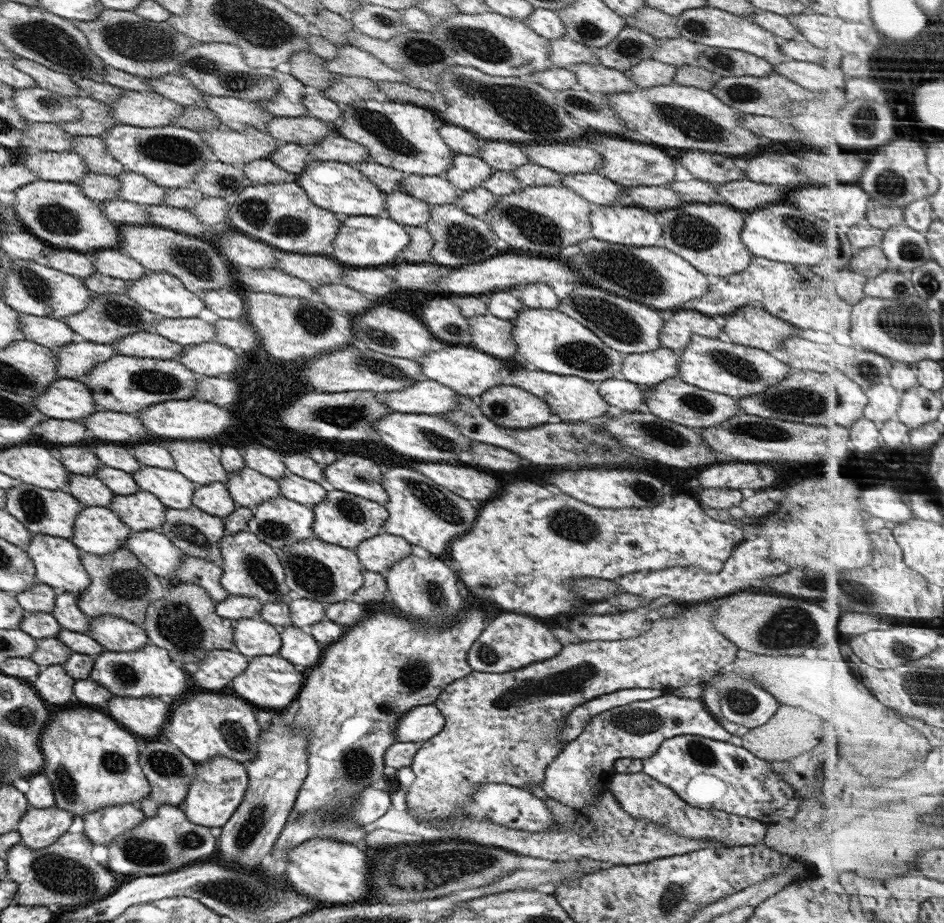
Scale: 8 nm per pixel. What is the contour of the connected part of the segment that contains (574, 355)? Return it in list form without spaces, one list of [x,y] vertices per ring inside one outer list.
[[[524,308],[513,318],[511,338],[516,346],[516,365],[559,376],[578,376],[593,382],[621,379],[623,354],[603,344],[590,330],[557,310]]]

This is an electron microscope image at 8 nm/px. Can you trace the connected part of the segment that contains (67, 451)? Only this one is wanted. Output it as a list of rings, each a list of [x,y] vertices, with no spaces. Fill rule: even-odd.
[[[61,445],[53,452],[70,474],[92,477],[97,468],[101,466],[100,460],[91,454],[91,449],[86,445]]]

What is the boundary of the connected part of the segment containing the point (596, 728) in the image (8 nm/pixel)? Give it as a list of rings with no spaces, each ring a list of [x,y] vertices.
[[[664,692],[657,698],[616,706],[589,717],[583,731],[563,745],[560,754],[547,764],[542,780],[548,798],[572,809],[593,805],[614,775],[613,763],[619,758],[647,758],[663,740],[681,735],[697,735],[740,746],[740,737],[731,735],[707,712],[702,701]]]

